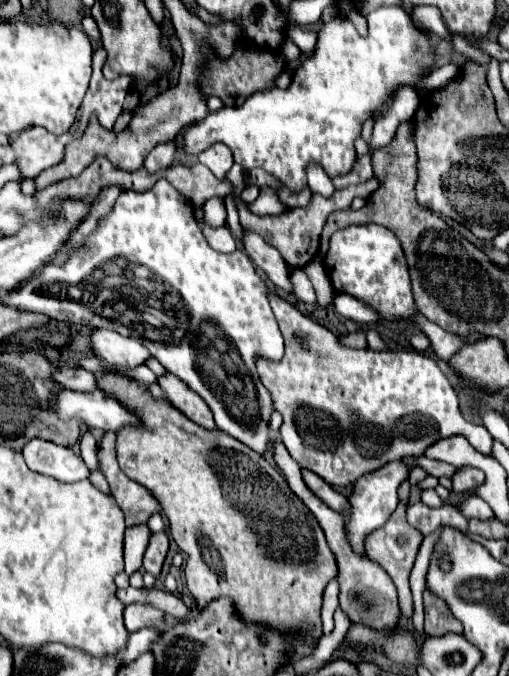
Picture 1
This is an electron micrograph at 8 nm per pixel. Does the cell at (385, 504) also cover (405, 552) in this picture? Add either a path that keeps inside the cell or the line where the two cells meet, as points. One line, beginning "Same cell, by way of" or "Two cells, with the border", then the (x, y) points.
Two cells, with the border (365, 555), (366, 536), (384, 526), (388, 518), (396, 511), (399, 504), (400, 484), (403, 481), (407, 481)

